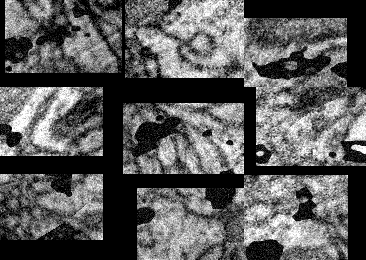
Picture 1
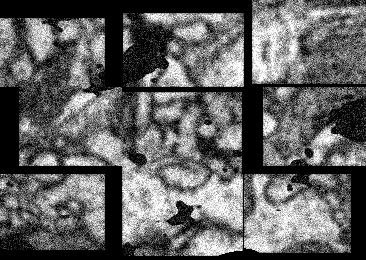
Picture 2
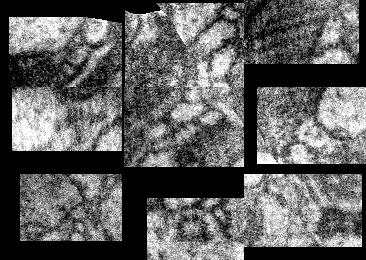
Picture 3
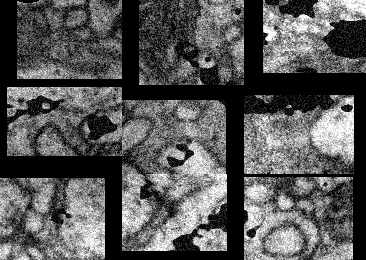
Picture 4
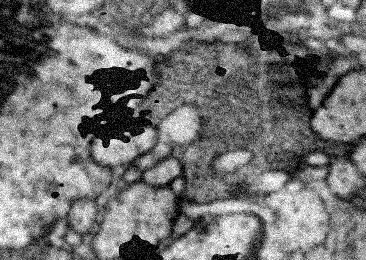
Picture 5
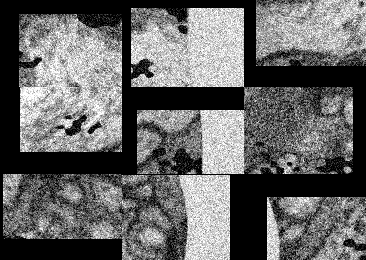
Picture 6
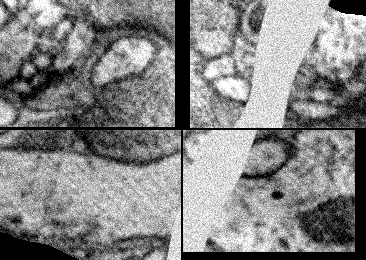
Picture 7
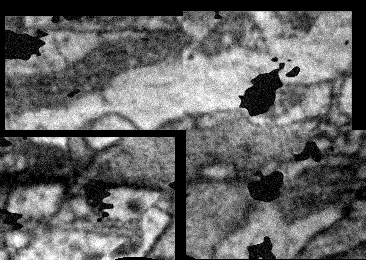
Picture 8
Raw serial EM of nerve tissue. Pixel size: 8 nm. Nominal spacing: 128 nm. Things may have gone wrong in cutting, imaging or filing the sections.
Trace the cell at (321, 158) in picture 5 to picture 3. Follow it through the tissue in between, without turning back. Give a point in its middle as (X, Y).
(299, 154)

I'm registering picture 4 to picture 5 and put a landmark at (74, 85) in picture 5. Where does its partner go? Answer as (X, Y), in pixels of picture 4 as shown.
(82, 70)

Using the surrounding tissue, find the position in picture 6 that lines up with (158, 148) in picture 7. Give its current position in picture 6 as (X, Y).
(195, 131)

